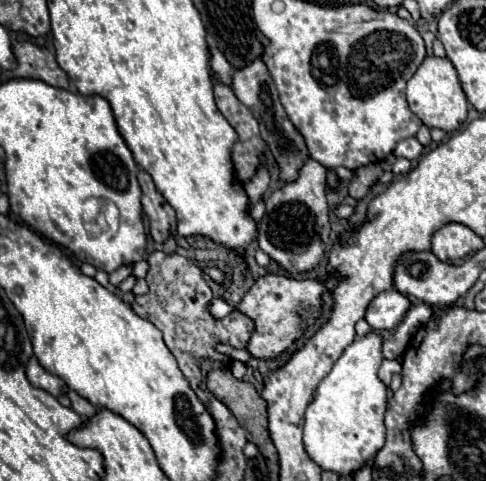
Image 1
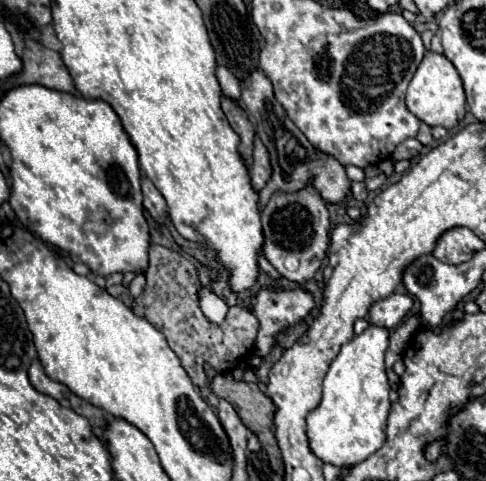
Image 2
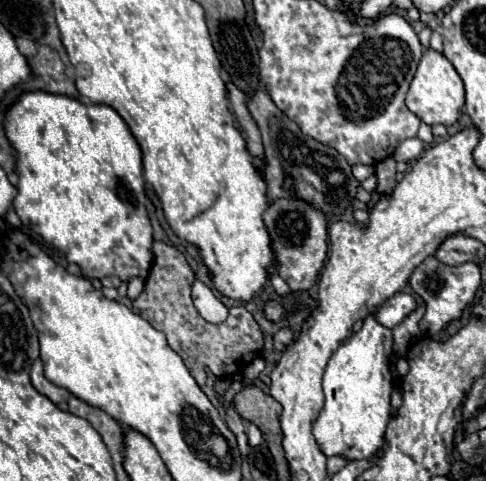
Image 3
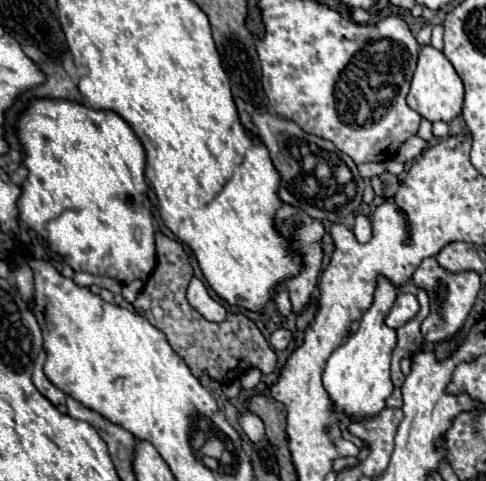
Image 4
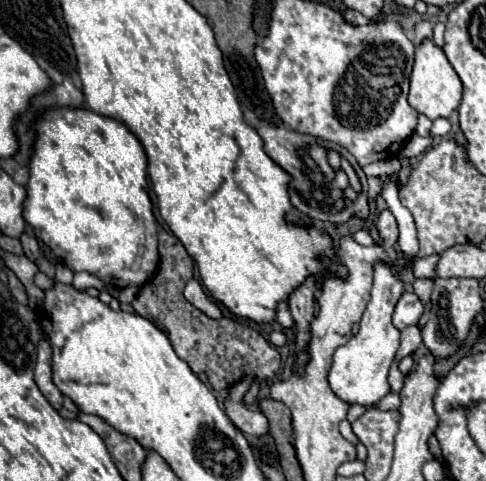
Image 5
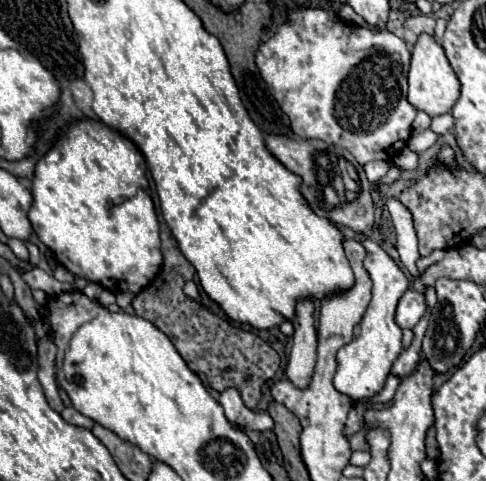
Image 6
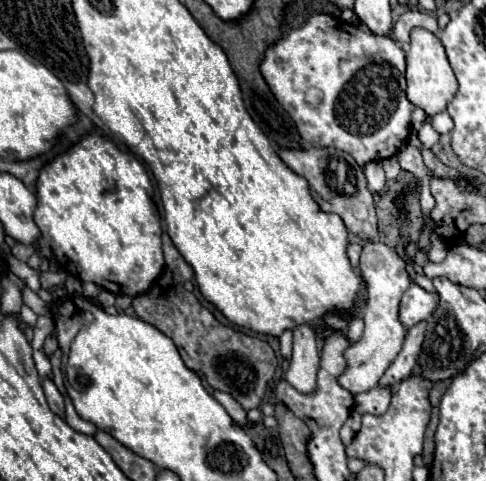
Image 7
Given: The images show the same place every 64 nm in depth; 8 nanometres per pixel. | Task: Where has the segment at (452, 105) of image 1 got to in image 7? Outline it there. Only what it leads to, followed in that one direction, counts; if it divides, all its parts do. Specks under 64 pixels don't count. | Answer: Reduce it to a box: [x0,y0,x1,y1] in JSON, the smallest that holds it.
[406,28,456,116]

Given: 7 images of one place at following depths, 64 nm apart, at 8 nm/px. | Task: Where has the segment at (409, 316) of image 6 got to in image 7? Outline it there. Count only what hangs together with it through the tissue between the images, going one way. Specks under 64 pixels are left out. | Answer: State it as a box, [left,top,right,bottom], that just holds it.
[400,284,438,328]

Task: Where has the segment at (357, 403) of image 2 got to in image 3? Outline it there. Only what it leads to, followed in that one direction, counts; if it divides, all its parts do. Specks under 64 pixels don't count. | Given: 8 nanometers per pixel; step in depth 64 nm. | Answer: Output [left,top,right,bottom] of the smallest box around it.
[314,316,392,460]

